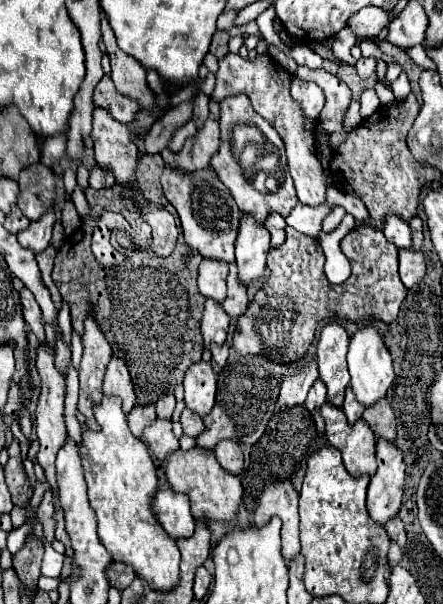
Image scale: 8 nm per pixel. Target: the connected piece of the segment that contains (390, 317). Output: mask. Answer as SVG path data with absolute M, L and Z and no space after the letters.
M364 225L352 229L344 237L342 251L352 265L352 275L348 281L332 285L324 273L326 257L318 241L286 227L284 245L268 253L270 277L236 323L232 339L236 353L258 355L278 365L290 365L306 355L320 321L350 319L352 323L360 323L374 317L382 323L394 323L406 299L406 287L398 275L398 247L392 245L382 231Z

